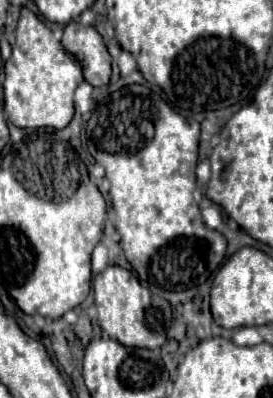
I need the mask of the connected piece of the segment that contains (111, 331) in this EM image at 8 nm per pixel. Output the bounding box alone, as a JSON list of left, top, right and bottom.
[93,266,167,348]

